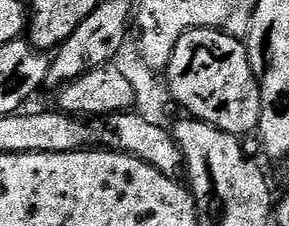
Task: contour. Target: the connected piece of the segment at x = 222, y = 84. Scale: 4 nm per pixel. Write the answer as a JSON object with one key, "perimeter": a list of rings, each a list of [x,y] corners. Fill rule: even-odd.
{"perimeter":[[[196,27],[183,33],[163,75],[172,102],[186,107],[192,118],[238,137],[257,131],[261,116],[261,84],[251,69],[249,51],[238,36],[210,27]]]}

